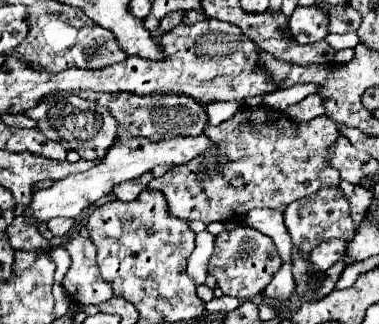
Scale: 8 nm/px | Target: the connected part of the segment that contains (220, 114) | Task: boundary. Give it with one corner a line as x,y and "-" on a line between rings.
211,102
211,104
205,106
207,116
209,116
209,122
213,126
215,124
221,124
223,120
229,120
239,108
241,108
239,102

